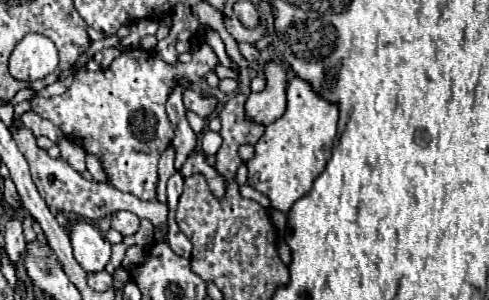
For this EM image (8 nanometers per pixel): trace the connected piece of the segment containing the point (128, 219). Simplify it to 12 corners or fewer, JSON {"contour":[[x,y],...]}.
{"contour":[[112,214],[112,226],[124,236],[138,230],[136,214]]}

